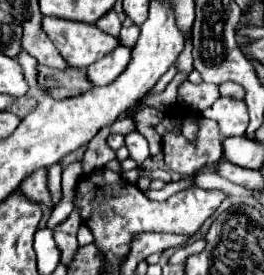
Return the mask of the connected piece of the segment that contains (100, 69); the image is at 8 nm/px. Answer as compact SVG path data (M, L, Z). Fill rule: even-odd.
M119 46L115 48L109 56L105 56L103 60L91 64L85 68L85 76L93 86L107 86L111 84L127 66L129 62L129 54L131 48L127 46Z

